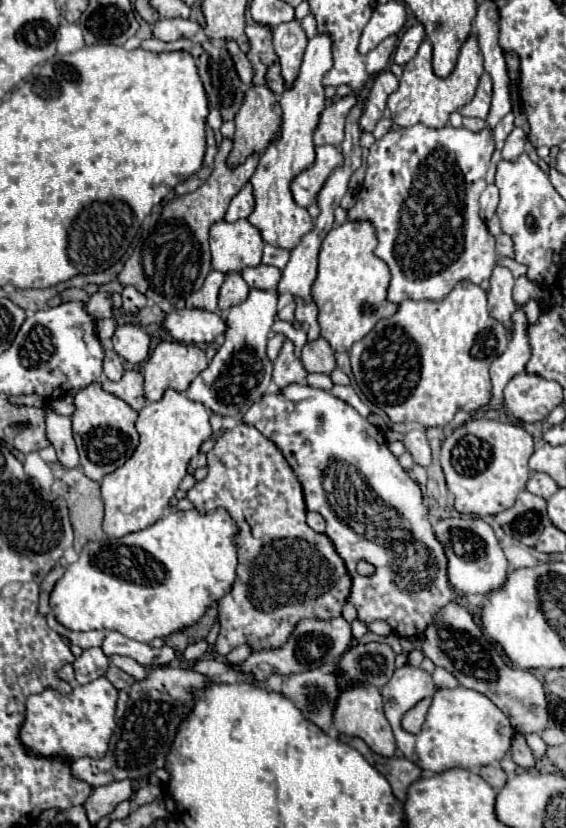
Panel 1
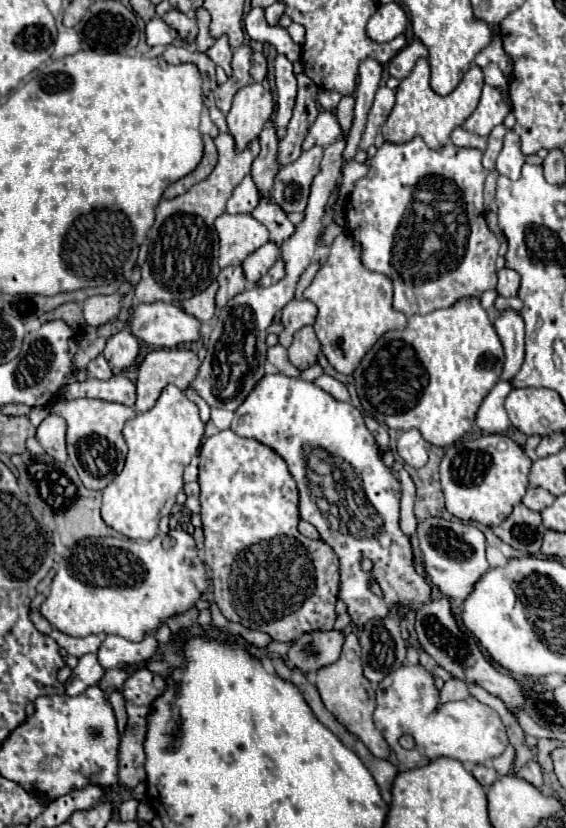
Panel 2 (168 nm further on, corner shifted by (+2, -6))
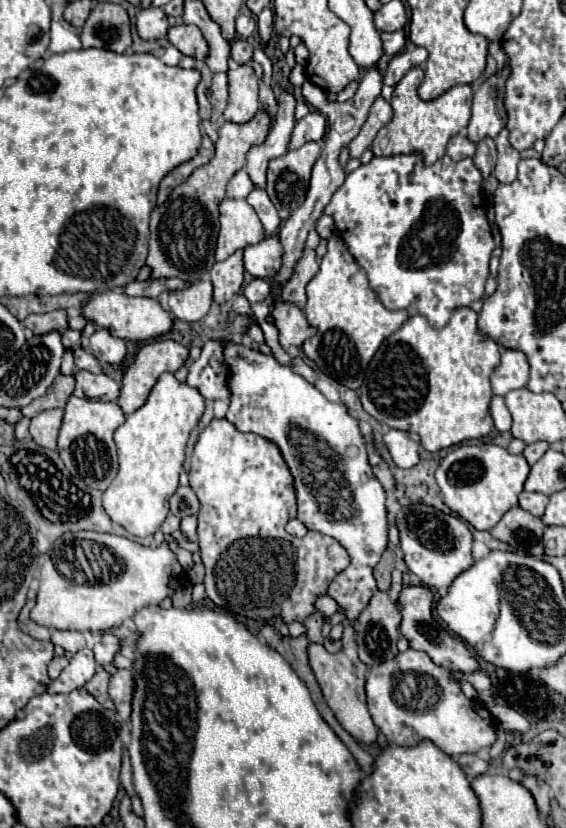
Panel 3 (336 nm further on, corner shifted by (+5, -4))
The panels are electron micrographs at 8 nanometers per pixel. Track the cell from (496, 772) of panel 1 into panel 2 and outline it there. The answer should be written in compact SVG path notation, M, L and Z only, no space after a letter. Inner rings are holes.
M476 765L476 767L472 769L472 775L474 775L486 789L498 779L498 773L496 773L494 767L490 767L490 765Z

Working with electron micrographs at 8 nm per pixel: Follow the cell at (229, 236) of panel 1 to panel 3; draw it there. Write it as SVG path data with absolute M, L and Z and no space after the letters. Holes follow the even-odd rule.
M225 197L219 205L221 231L217 239L215 259L225 261L237 249L245 249L247 245L259 243L265 237L263 225L253 211L253 207L245 199L229 199Z

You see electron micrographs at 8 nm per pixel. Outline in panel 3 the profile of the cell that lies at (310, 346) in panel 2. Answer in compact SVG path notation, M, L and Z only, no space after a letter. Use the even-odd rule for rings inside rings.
M277 299L271 317L279 331L279 343L285 351L289 347L301 347L305 339L315 335L315 329L307 323L303 311L295 303L285 303L283 299Z

